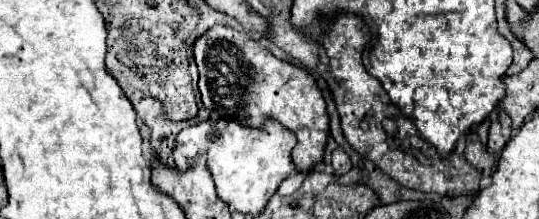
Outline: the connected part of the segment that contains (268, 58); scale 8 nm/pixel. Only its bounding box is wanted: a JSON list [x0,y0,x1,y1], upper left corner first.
[194,26,330,174]

